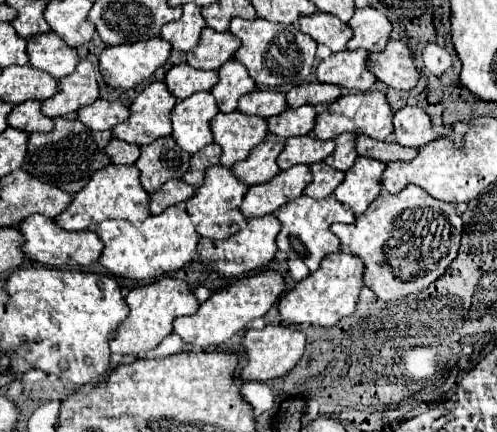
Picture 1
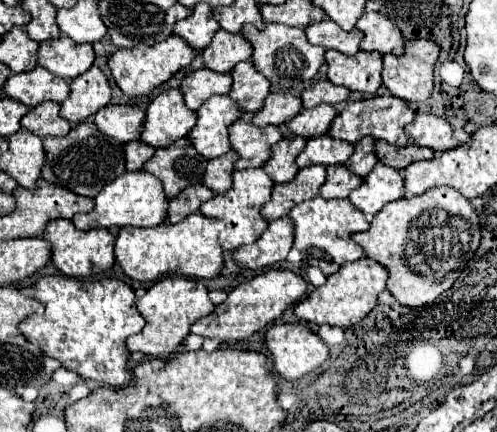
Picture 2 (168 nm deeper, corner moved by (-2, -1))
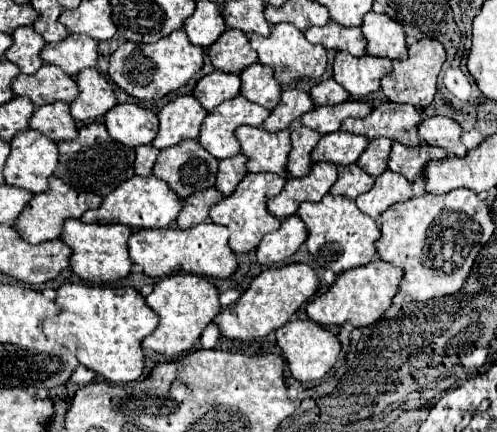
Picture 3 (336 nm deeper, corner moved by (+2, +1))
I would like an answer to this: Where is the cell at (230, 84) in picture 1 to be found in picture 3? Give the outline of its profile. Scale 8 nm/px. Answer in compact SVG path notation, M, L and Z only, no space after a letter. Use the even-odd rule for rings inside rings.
M252 63L240 73L240 95L250 99L252 103L258 103L266 109L274 109L280 101L280 83L274 79L274 73L270 67Z

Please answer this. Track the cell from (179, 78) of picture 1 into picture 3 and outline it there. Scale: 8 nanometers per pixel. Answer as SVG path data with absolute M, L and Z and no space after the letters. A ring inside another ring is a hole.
M212 71L210 75L204 75L196 87L194 87L194 97L198 103L206 109L212 111L216 105L220 105L226 99L232 99L240 93L240 77L234 73L224 73L224 71Z

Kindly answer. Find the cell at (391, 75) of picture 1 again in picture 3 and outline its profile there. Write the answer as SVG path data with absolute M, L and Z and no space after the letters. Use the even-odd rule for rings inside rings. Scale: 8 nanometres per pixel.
M420 39L408 47L408 59L392 61L392 71L382 77L382 91L390 101L410 103L414 107L426 107L436 95L436 79L442 63L446 61L446 51L438 39Z

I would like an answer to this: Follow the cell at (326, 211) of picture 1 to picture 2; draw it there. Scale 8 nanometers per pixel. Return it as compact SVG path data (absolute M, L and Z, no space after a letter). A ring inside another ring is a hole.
M314 197L304 203L298 203L290 211L290 219L296 227L296 239L294 247L302 251L304 261L312 267L320 267L326 275L336 273L346 261L356 261L366 257L362 247L352 241L352 233L366 231L370 227L370 221L362 211L358 211L350 199L324 199Z

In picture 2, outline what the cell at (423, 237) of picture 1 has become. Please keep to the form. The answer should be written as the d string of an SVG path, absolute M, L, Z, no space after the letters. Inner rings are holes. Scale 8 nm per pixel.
M434 187L418 197L404 197L392 203L386 203L380 213L374 215L374 221L370 223L368 231L354 233L352 239L364 249L364 253L370 259L376 259L380 265L384 265L390 273L388 279L388 291L408 307L420 307L432 303L436 297L440 297L444 291L448 291L458 275L464 271L470 257L474 257L476 249L480 247L480 221L476 209L470 205L466 197L462 197L452 187Z

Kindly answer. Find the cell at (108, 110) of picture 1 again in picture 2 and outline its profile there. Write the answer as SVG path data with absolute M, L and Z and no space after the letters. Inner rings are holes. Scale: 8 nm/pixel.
M108 105L94 115L94 123L104 135L130 143L144 131L144 111L130 105Z

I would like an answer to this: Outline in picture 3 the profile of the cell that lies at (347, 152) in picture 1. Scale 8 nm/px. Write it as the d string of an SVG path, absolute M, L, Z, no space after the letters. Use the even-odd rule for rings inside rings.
M370 139L368 147L364 149L364 153L360 155L360 159L356 161L356 165L360 169L364 169L370 177L378 177L384 169L386 169L386 159L388 159L388 151L392 147L390 139Z

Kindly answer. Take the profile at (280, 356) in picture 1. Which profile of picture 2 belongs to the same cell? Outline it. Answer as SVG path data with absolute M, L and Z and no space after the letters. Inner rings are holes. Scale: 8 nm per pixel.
M300 323L272 325L266 333L266 345L274 357L276 371L292 381L318 369L330 357L326 343Z

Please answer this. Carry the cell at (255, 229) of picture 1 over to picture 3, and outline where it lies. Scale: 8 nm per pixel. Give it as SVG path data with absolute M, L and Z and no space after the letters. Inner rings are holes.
M290 215L282 219L280 229L264 235L264 239L256 247L256 259L260 265L274 265L286 261L296 249L306 241L306 227L298 219L298 215Z

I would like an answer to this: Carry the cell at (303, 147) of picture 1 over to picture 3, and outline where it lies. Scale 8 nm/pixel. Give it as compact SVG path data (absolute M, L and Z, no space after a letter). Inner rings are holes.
M336 131L320 137L318 145L310 153L310 159L314 163L330 161L338 167L344 167L344 165L352 165L360 157L366 145L368 139L364 139L362 135L348 135L344 131Z

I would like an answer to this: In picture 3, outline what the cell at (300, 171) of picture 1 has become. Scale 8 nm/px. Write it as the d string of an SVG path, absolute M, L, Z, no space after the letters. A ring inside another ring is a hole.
M326 161L314 163L310 173L302 179L288 179L284 189L274 195L272 199L268 199L268 211L278 217L284 219L292 213L296 213L298 205L302 201L320 201L328 189L332 187L332 183L338 177L338 167Z

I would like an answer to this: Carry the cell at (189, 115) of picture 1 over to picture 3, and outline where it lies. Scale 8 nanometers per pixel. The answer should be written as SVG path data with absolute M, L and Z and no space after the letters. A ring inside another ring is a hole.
M238 95L236 99L228 99L206 115L198 143L216 159L238 155L240 143L234 137L234 129L240 125L260 127L268 113L268 109L244 99L242 95Z

